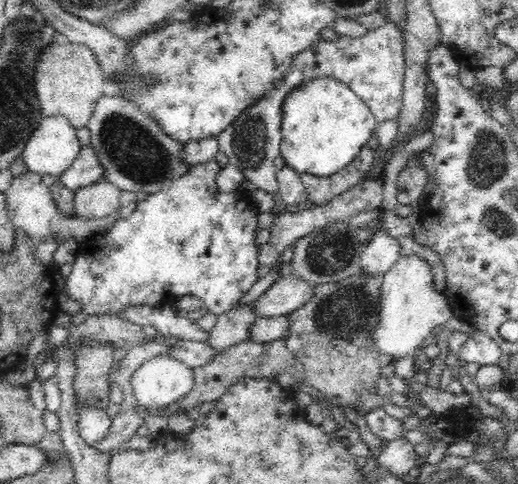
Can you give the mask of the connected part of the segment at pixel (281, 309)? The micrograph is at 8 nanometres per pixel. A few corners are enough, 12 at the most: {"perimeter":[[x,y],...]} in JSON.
{"perimeter":[[298,276],[279,277],[252,308],[258,318],[301,308],[312,288]]}

